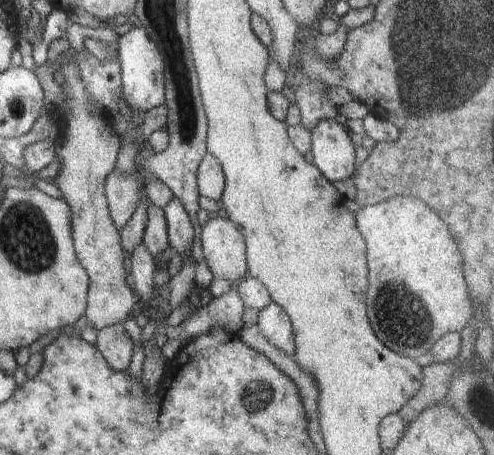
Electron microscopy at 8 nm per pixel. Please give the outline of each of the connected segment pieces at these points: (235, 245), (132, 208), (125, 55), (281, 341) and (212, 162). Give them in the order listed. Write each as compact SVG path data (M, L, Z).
M228 216L212 218L202 226L202 249L214 277L222 277L236 285L248 274L244 238Z
M114 170L105 181L105 198L109 216L114 227L120 232L130 221L138 207L142 194L143 178L134 175L122 175Z
M138 24L134 30L120 36L115 44L118 47L121 82L124 102L130 108L129 112L134 118L140 120L147 111L165 105L164 64L156 44L148 37L143 27Z
M271 301L260 311L257 324L271 344L292 358L295 354L293 327L282 306Z
M207 153L200 162L197 171L197 188L199 195L215 201L221 200L225 177L220 164L212 154Z

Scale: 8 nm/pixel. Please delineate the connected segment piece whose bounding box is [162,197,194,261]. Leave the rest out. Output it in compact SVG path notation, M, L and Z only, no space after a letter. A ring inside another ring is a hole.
M173 197L162 209L168 224L167 236L169 246L174 250L174 255L184 255L184 261L190 259L191 246L194 232L188 214L183 210L179 201ZM184 252L187 252L186 254Z

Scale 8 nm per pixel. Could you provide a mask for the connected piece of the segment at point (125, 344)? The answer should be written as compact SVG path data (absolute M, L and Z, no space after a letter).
M109 325L97 333L95 345L114 371L125 372L130 366L133 341L123 325Z

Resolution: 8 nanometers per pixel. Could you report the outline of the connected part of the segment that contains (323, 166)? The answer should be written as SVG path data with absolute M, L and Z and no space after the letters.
M323 119L311 131L311 152L317 171L330 182L351 178L356 170L355 146L334 119Z

